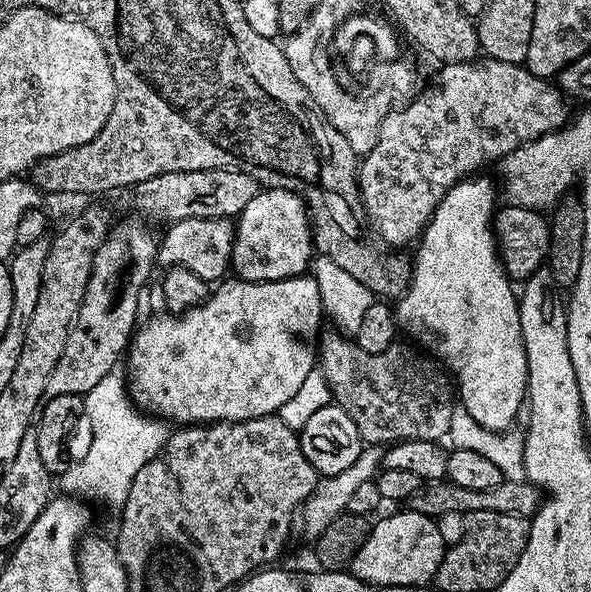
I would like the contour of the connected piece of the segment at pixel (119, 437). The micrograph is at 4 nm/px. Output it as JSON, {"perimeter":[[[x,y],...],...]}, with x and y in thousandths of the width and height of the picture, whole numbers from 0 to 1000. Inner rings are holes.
{"perimeter":[[[200,625],[184,628],[162,645],[162,652],[156,652],[152,662],[144,664],[142,703],[147,711],[152,708],[152,752],[139,779],[120,782],[102,804],[103,829],[110,836],[149,848],[168,845],[173,851],[188,851],[193,861],[205,860],[217,841],[223,807],[230,807],[232,797],[274,765],[284,735],[283,718],[272,708],[230,688],[228,677],[217,667],[215,637],[203,630]]]}

